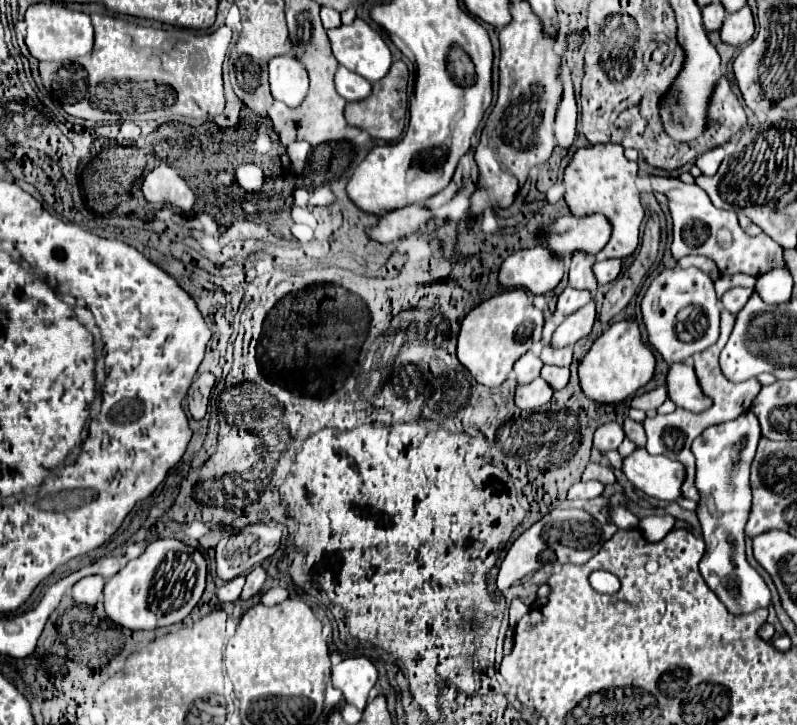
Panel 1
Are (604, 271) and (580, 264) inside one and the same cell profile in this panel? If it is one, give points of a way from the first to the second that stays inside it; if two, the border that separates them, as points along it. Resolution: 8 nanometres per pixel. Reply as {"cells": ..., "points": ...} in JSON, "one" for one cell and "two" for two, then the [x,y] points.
{"cells":"two","points":[[595,260],[592,269],[593,274],[595,275],[595,278],[597,279],[598,285],[600,287]]}

